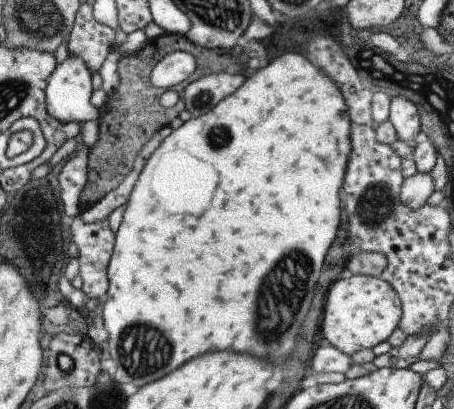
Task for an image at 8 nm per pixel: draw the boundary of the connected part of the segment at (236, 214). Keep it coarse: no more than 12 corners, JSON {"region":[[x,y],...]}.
{"region":[[301,53],[147,160],[101,370],[289,357],[353,151]]}

